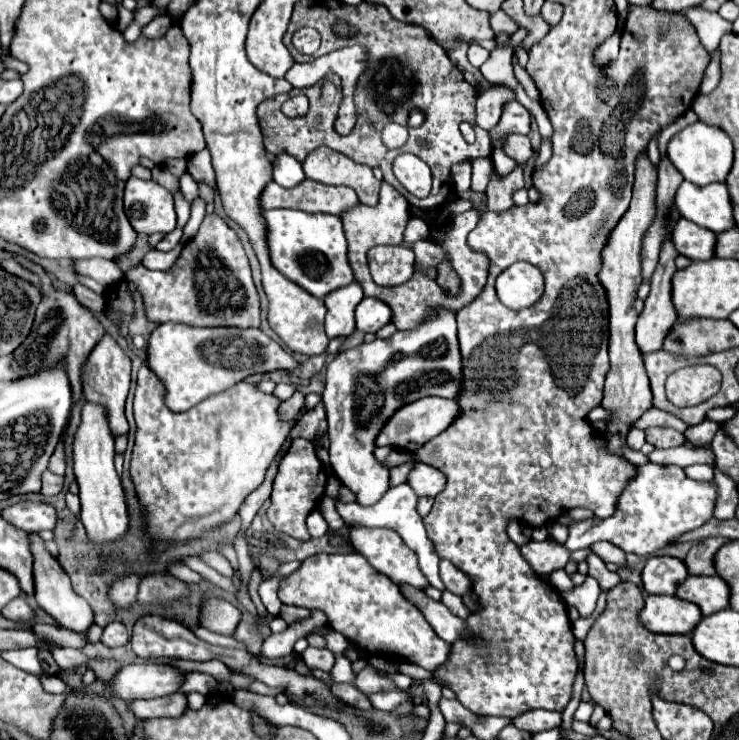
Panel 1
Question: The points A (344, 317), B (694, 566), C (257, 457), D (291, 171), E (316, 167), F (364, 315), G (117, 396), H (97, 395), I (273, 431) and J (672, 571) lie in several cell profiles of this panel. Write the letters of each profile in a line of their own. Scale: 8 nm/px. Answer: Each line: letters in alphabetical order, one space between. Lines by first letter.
A
B
C I
D
E
F
G H
J

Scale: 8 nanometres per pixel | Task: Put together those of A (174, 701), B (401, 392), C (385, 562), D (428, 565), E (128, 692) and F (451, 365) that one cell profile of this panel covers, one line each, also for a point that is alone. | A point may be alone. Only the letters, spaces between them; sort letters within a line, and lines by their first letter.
A
B F
C
D
E

